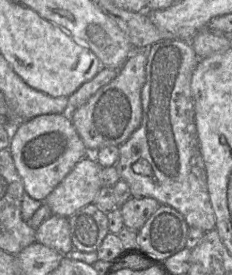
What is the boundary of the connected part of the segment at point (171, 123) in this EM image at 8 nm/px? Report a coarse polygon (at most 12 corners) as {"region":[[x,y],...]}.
{"region":[[189,40],[147,49],[142,121],[115,167],[132,197],[216,229]]}

